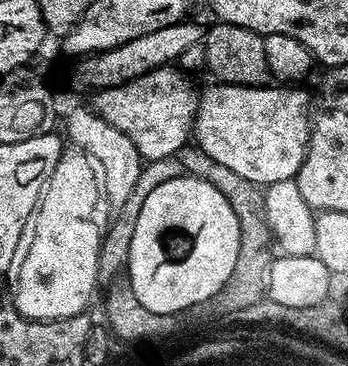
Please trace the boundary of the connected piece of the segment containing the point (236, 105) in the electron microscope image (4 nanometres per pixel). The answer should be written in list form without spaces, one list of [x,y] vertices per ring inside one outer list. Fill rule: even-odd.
[[[217,82],[216,87],[203,88],[196,110],[194,143],[202,153],[226,165],[233,172],[257,185],[295,180],[306,155],[308,138],[312,132],[313,104],[300,85],[269,85],[266,87],[239,87],[233,83]]]

